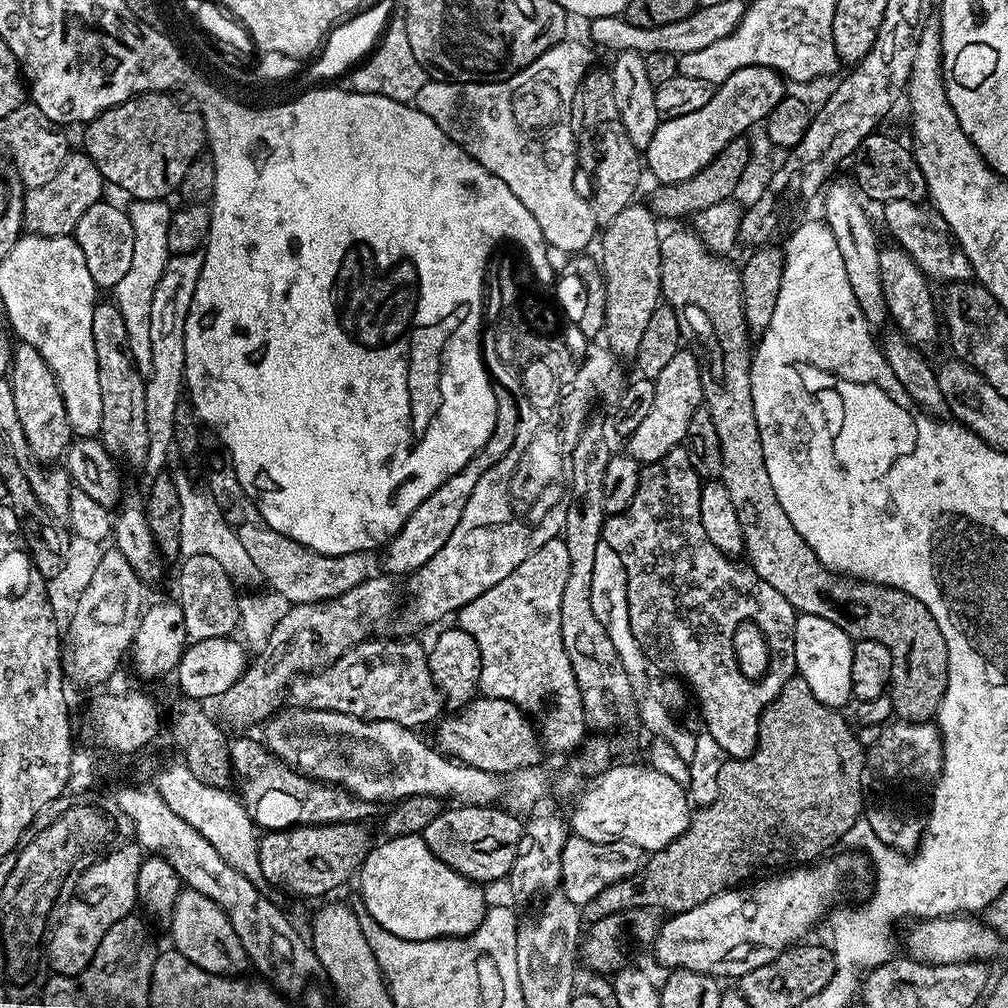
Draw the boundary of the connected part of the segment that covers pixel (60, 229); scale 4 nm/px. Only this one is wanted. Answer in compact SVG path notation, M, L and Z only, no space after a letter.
M73 151L62 170L46 182L46 186L31 189L24 198L23 227L33 236L72 236L78 226L78 218L90 210L92 204L101 203L100 196L106 189L104 176L98 166L83 151Z

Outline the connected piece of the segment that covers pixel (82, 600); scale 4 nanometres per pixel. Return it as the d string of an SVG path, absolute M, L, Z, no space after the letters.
M114 546L102 554L102 562L82 594L77 597L77 610L66 624L66 647L62 652L64 675L69 681L92 688L104 684L116 672L116 667L126 660L132 640L140 625L146 607L146 585Z

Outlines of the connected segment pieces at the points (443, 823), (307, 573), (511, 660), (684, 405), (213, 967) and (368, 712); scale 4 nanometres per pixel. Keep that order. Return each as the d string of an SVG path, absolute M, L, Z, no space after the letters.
M454 806L426 826L422 833L426 846L450 870L481 886L503 881L514 866L524 824L519 815L500 806Z
M224 464L206 481L206 487L226 522L238 535L244 549L262 574L263 581L275 592L285 596L291 605L313 604L338 598L358 586L370 575L368 556L359 552L327 556L303 547L293 539L274 530L264 519L254 501L246 494L231 465Z
M562 538L546 542L546 546L534 550L514 574L506 574L498 586L490 586L486 594L478 594L474 602L461 608L458 627L478 642L482 654L479 691L485 696L509 700L524 709L538 725L538 735L547 751L549 748L552 752L572 754L586 739L586 721L582 694L570 658L566 658L566 646L562 646L562 590L566 590L566 574L570 574L570 553L566 550L566 542Z
M681 350L670 358L670 366L662 370L655 378L656 393L654 394L654 406L650 406L650 411L646 414L646 419L626 438L627 455L639 460L641 465L653 464L660 460L672 448L681 447L685 443L687 434L687 423L691 420L696 408L701 407L704 399L703 387L694 375L692 376L692 364L688 361L689 353Z
M191 890L181 891L173 908L171 947L182 953L194 966L212 972L215 976L240 974L250 961L242 942L238 942L238 934L234 934L234 926L228 914L218 907L206 894L198 894Z
M369 638L364 640L363 643L358 644L355 648L349 649L348 652L342 654L337 661L333 662L328 668L323 668L318 672L309 672L307 674L301 674L296 677L288 686L286 693L286 700L293 709L298 708L313 708L314 710L326 710L327 712L337 712L338 714L346 714L347 716L353 716L359 720L389 720L390 722L398 722L402 726L411 728L413 730L420 730L423 724L428 724L439 721L442 716L442 711L445 707L444 698L440 695L440 688L434 682L434 678L430 674L430 666L428 665L428 653L425 645L420 645L418 641L412 640L416 638L404 638L408 640L376 640L377 638Z

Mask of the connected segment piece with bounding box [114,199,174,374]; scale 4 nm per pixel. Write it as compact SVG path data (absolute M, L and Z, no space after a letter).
M132 200L126 211L130 218L130 226L134 230L134 255L130 261L130 270L126 270L126 278L118 282L114 289L114 303L122 314L122 322L126 322L126 338L128 352L132 355L132 363L142 373L152 369L150 362L150 302L154 302L154 286L158 286L158 278L162 278L162 270L168 257L168 235L170 234L170 218L173 205L163 200Z

